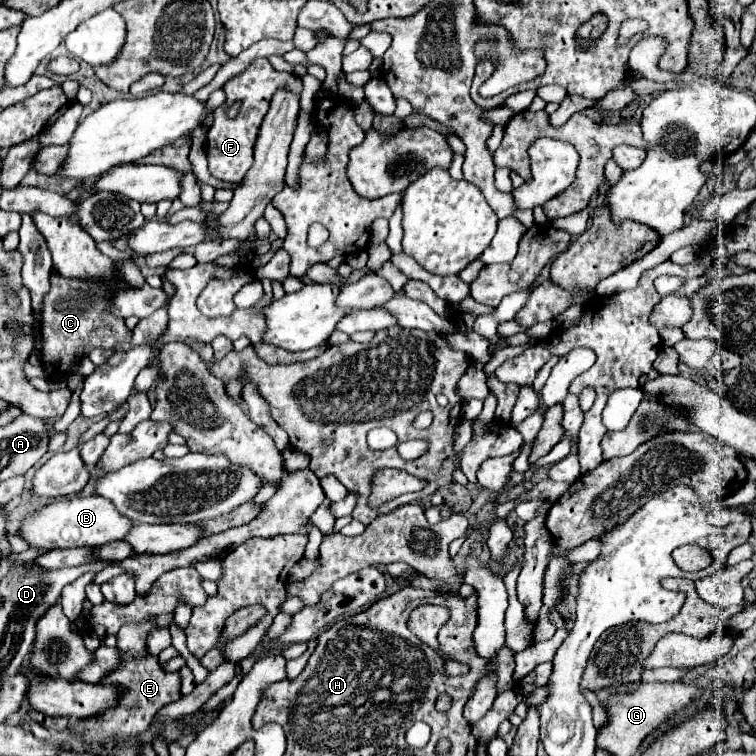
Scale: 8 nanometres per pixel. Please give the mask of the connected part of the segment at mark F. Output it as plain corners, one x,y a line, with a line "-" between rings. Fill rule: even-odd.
259,58
255,60
245,72
241,72
239,76
231,78
223,90
227,96
227,104
229,100
241,100
241,116
237,116
237,120
229,120
225,116
225,112
217,110
217,116
209,128
207,134
207,158
209,158
209,172
211,176
219,178
219,180
227,180
227,182
239,182
241,180
241,170
249,170
251,168
251,148
257,142
257,134
261,128
261,122
269,110
269,102
271,96
277,88
281,86
289,86
293,88
293,92
301,92
301,80
299,76
289,76
283,72
275,72
269,64
267,58

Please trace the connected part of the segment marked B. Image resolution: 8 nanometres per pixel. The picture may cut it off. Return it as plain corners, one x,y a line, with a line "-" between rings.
103,496
89,498
71,498
61,500
57,504
45,506
39,514
29,516
21,526
21,538
29,542
29,546
45,546
45,548
73,548
73,546
101,546
107,542
123,540
131,528
133,520
121,516
113,502

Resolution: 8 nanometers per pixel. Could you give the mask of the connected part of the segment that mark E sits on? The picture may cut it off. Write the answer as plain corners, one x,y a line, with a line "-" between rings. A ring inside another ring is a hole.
125,624
125,628
121,628
121,632
117,634
117,648
123,654
123,662
121,662
121,668
117,668
117,672
113,672
113,676
109,676
109,680
125,684
125,688
129,688
129,692
125,692
125,696
121,696
121,704
117,704
117,708
105,712
105,716
97,716
93,720
85,720
81,724
75,724
77,730
89,742
105,742
109,738
127,740
127,738
137,736
149,728
155,714
165,704
169,704
169,702
177,700
177,696
181,696
179,674
165,672
157,664
157,658
149,656
145,652
145,636
147,634
149,634
149,628
141,628
141,624

